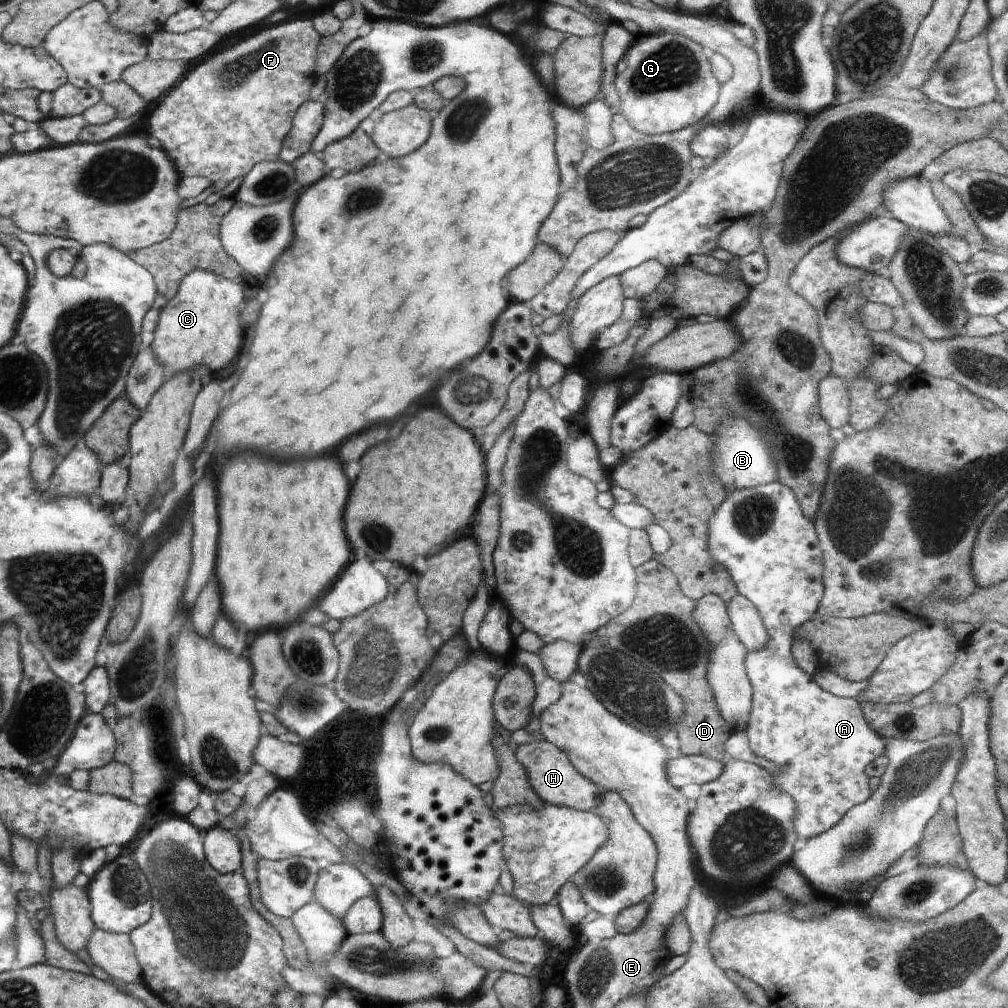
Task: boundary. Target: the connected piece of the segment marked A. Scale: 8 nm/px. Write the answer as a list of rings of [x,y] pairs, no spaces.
[[[777,480],[774,482],[768,482],[768,484],[762,484],[760,486],[754,486],[754,488],[736,488],[733,491],[727,493],[726,498],[720,504],[720,508],[715,510],[713,518],[710,518],[708,522],[708,554],[718,562],[722,564],[730,578],[735,582],[737,586],[737,592],[742,594],[744,598],[750,600],[754,603],[760,616],[762,617],[762,622],[764,623],[764,628],[770,636],[770,642],[764,650],[756,650],[756,652],[747,652],[745,658],[745,668],[746,674],[752,684],[753,697],[752,697],[752,708],[749,716],[749,723],[744,729],[746,732],[746,738],[748,738],[748,744],[754,756],[774,764],[778,770],[774,773],[770,773],[772,776],[772,786],[778,788],[780,792],[792,796],[792,800],[796,802],[796,814],[794,814],[794,820],[792,820],[792,826],[794,826],[794,832],[802,838],[812,838],[812,836],[818,836],[826,830],[830,830],[832,826],[836,826],[838,821],[842,820],[842,817],[849,808],[854,808],[854,806],[862,804],[865,800],[868,800],[870,796],[870,789],[868,786],[869,777],[864,773],[864,768],[869,762],[872,762],[878,758],[878,756],[884,755],[884,742],[882,742],[882,737],[876,733],[868,724],[867,720],[863,716],[862,710],[860,710],[860,704],[858,700],[854,697],[838,697],[832,693],[823,690],[814,681],[814,676],[804,672],[794,656],[792,656],[791,644],[794,638],[794,632],[802,626],[807,620],[812,619],[816,616],[816,612],[819,609],[821,598],[824,590],[824,564],[822,564],[822,548],[820,548],[820,542],[818,542],[818,536],[814,528],[812,520],[808,520],[796,500],[796,496],[793,490],[790,490],[788,486],[780,484]]]

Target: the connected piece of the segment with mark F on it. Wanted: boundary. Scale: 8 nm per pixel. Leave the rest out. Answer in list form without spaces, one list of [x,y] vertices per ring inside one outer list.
[[[313,19],[304,20],[290,20],[288,22],[281,22],[280,24],[268,26],[252,36],[242,39],[234,46],[226,48],[226,50],[218,50],[214,53],[212,58],[204,60],[199,66],[186,72],[186,78],[178,81],[174,88],[170,89],[158,102],[156,102],[155,109],[149,116],[149,134],[158,138],[162,142],[162,148],[168,150],[170,158],[174,158],[176,166],[180,168],[182,176],[206,176],[211,184],[214,182],[231,182],[238,177],[244,177],[258,162],[272,162],[272,160],[279,160],[279,154],[282,148],[282,141],[292,128],[292,114],[296,114],[296,110],[308,100],[310,96],[310,88],[316,80],[316,58],[318,58],[318,43],[320,42],[320,34],[314,30]]]

